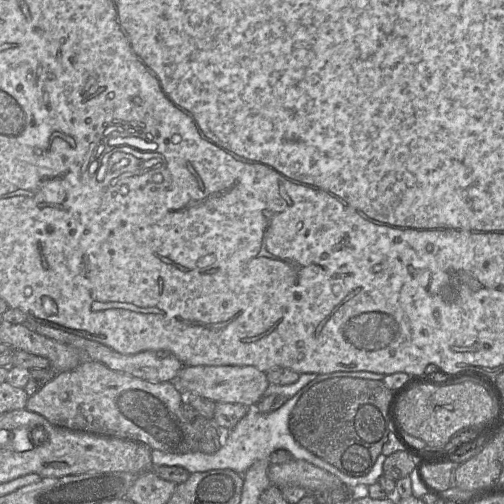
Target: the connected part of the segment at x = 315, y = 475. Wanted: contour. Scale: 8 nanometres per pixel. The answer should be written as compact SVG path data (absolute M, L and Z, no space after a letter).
M292 458L282 464L271 464L268 478L279 488L299 486L309 492L318 489L331 491L343 484L337 477L307 461Z

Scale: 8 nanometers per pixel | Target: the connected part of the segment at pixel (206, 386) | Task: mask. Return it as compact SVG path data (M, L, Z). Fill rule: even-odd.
M183 366L173 381L182 391L194 392L215 403L235 403L255 406L270 383L266 372L254 366Z

